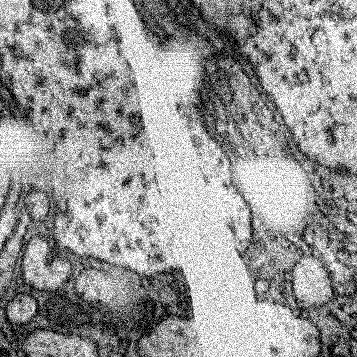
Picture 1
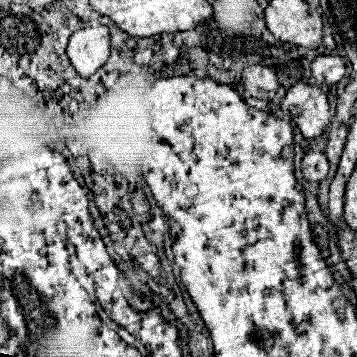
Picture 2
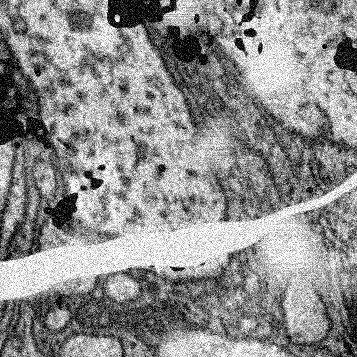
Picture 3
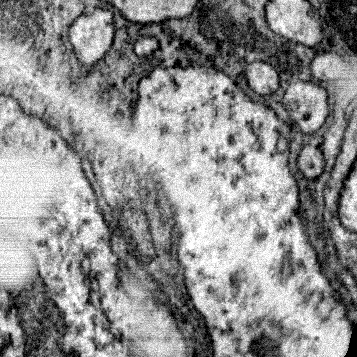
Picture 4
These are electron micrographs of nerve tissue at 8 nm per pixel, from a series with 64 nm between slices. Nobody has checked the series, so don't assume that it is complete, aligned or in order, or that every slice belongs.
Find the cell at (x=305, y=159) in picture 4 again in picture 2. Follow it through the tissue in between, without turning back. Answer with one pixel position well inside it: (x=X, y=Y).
(x=314, y=166)

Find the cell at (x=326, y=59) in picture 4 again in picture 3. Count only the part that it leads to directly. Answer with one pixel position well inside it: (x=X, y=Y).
(x=58, y=318)

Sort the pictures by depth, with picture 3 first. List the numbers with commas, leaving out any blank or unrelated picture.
3, 1, 2, 4

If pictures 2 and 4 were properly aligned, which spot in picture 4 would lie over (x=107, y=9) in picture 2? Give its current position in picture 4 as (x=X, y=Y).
(x=107, y=0)

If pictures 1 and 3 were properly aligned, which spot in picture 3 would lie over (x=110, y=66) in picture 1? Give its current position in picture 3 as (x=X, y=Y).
(x=113, y=48)

